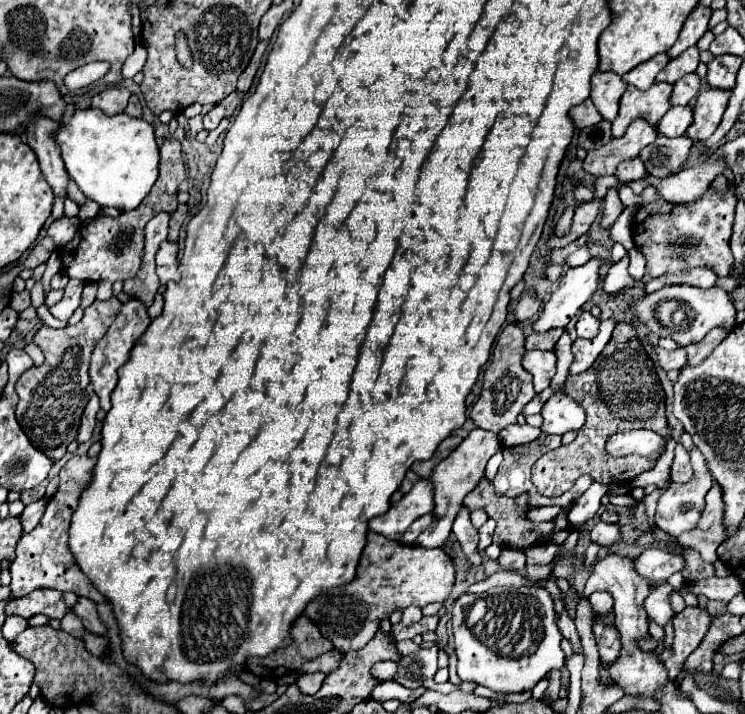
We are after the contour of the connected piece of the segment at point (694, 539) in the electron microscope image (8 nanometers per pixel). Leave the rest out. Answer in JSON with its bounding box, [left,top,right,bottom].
[678,481,724,563]

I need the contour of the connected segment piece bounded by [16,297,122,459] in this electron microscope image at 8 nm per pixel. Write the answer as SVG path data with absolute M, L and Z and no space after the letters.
M112 297L106 301L94 301L84 309L84 317L78 325L68 325L64 329L40 327L34 335L34 343L44 351L46 361L40 367L28 369L16 383L16 393L20 403L16 407L16 419L32 441L32 445L48 455L50 459L62 459L66 447L76 439L80 427L80 415L88 403L88 365L94 345L112 325L114 317L120 313L120 299Z

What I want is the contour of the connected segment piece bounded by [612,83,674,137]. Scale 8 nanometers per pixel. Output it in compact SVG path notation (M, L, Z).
M654 83L646 91L640 91L638 87L628 87L620 99L620 113L612 123L612 135L614 137L624 135L626 127L634 119L646 119L648 123L658 123L664 117L664 113L672 107L670 105L672 87L674 85L670 83Z

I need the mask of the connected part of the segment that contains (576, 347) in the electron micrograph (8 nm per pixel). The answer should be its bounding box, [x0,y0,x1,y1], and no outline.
[568,319,614,375]

